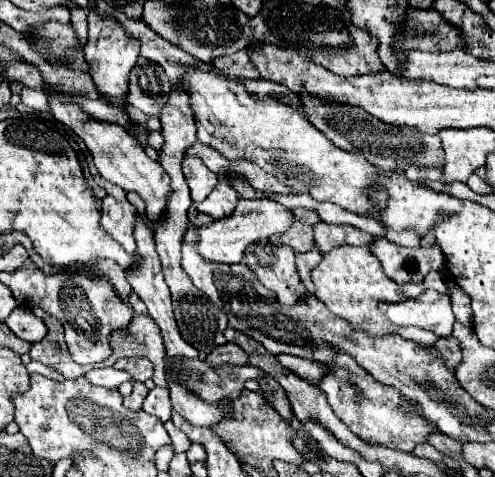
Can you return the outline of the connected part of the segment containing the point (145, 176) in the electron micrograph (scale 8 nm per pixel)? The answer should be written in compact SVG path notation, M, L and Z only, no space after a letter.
M49 97L49 105L51 105L51 115L59 123L63 123L71 131L75 131L85 141L89 153L93 155L93 161L95 161L95 167L97 167L99 175L103 179L107 179L109 183L115 183L115 185L123 187L125 191L139 193L143 197L143 201L147 203L147 209L145 209L147 217L151 221L157 221L161 217L161 211L165 209L165 195L169 193L169 177L167 177L167 173L163 173L163 169L159 169L159 163L153 161L143 151L139 141L119 125L101 123L101 121L91 119L75 103L61 101L59 97Z

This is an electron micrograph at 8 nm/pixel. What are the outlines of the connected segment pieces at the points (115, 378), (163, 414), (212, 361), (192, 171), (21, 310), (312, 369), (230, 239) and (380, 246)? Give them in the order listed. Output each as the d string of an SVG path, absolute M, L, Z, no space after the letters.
M95 367L95 369L89 369L85 373L85 377L93 383L93 385L99 385L99 387L119 387L121 383L125 381L133 381L133 377L127 373L127 371L119 371L115 367Z
M155 387L153 391L149 391L149 395L143 401L143 411L149 415L159 417L161 421L169 421L171 419L171 399L169 399L169 389L161 389Z
M225 343L221 347L215 347L209 355L207 355L207 363L209 365L223 365L223 363L233 363L233 365L245 365L249 363L247 353L243 353L243 349L239 349L239 345L235 343Z
M193 155L185 157L183 175L185 175L185 181L191 189L193 201L203 201L203 197L207 197L211 193L213 185L217 183L217 173L209 171L205 167L205 163L199 157L193 157Z
M15 307L11 315L5 319L5 323L9 325L9 329L13 329L17 337L29 343L37 343L47 335L45 323L39 317L35 317L29 307Z
M279 355L277 359L281 361L283 367L291 369L299 377L303 377L309 383L315 383L315 385L319 383L319 379L323 377L323 373L327 369L327 367L323 367L319 363L313 363L313 361L307 361L307 359L299 359L299 357L291 357L291 355Z
M239 199L235 211L229 217L217 219L211 225L197 227L197 251L203 259L211 263L241 263L247 245L253 241L269 241L275 235L281 235L293 221L293 215L287 207L271 199Z
M375 237L371 253L381 261L385 273L397 283L419 283L429 271L443 271L445 257L441 247L401 247L385 237Z

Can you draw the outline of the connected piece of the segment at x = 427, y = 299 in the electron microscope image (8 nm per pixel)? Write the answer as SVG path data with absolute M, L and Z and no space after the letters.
M431 289L421 293L419 297L411 297L399 303L381 301L379 309L395 325L421 327L433 331L437 337L451 335L455 321L449 295L441 295Z

